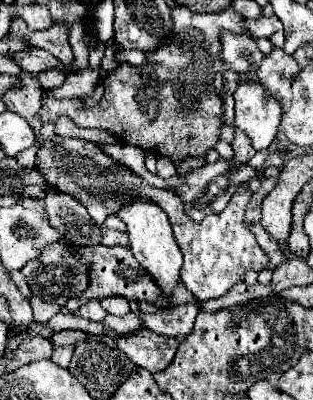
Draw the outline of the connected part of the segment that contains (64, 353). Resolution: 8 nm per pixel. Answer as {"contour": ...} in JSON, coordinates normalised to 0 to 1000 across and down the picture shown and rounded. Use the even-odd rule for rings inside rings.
{"contour":[[[198,863],[198,868],[173,868],[173,888],[166,888],[166,903],[192,918],[211,918],[224,908],[224,893],[230,893],[230,868],[224,863]]]}

